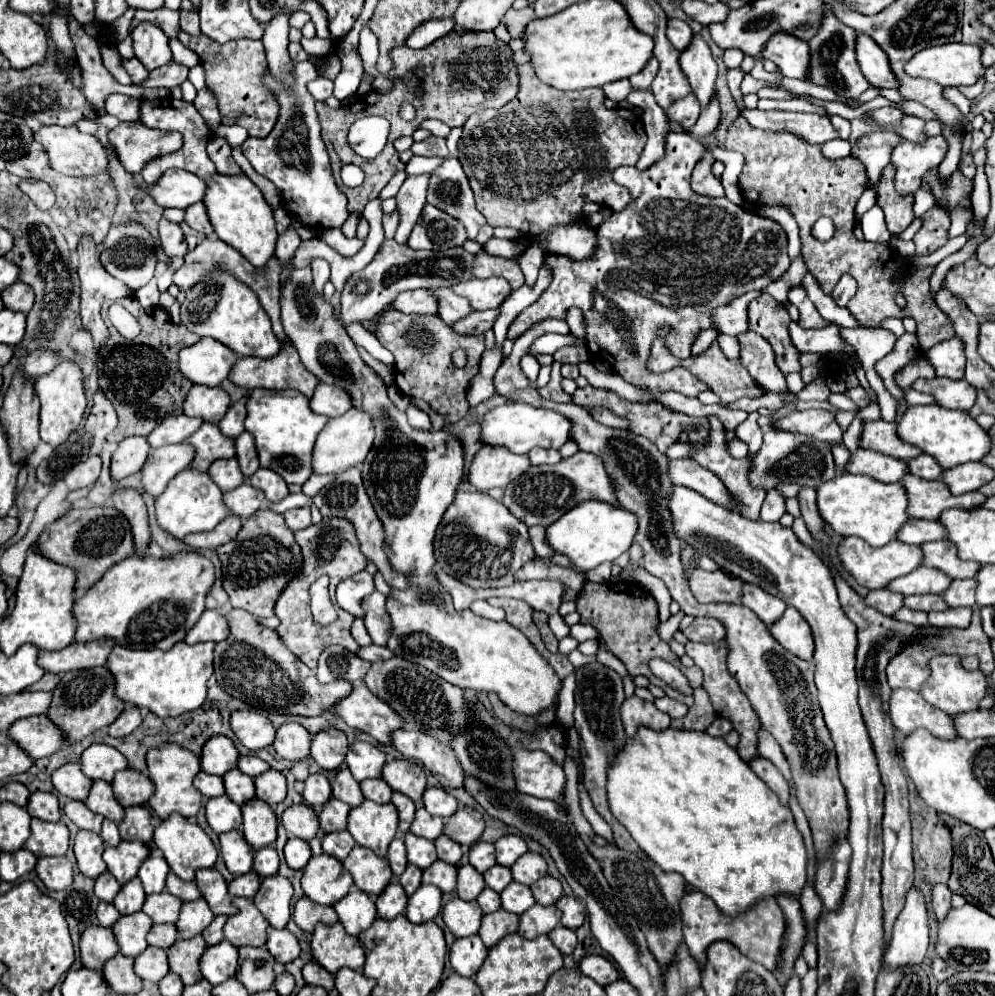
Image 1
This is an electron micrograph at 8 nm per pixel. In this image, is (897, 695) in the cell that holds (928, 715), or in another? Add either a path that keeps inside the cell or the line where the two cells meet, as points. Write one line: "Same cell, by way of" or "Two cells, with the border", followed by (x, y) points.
Same cell, by way of (912, 707)

